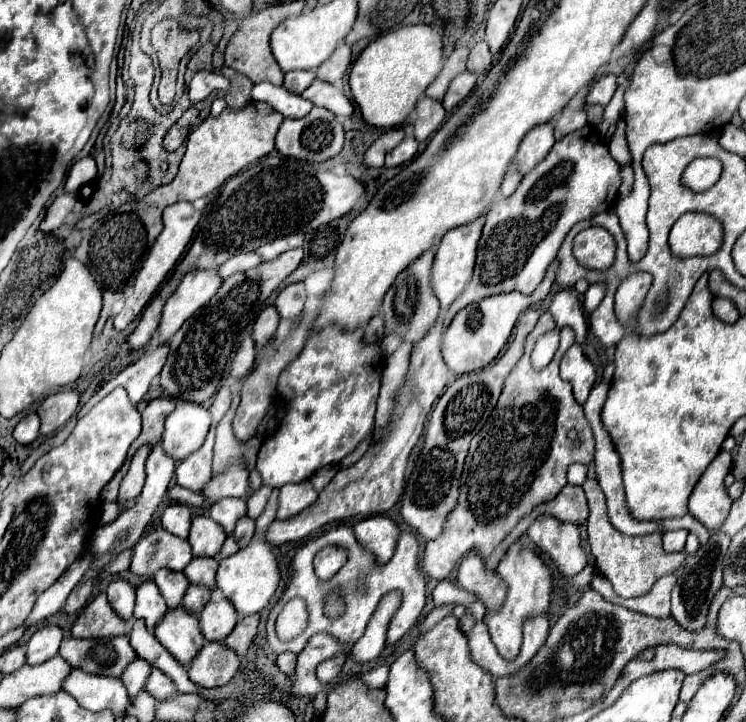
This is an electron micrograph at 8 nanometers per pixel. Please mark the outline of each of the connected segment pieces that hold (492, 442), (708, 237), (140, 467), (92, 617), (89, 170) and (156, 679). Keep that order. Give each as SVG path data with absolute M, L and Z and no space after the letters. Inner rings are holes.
M543 313L525 339L523 357L505 379L491 417L471 441L461 473L457 507L445 519L441 537L425 545L423 571L433 579L445 579L467 553L477 553L481 559L489 557L523 515L531 513L535 505L553 499L567 485L565 473L571 463L587 465L593 461L595 441L583 407L575 401L571 385L559 377L559 361L575 341L575 331L561 327L561 345L545 369L535 371L529 361L537 337L551 329L555 329L555 321L551 313ZM571 427L579 431L577 445L571 445L567 437Z
M685 213L669 233L669 247L675 257L713 255L721 243L721 223L705 213Z
M141 445L141 449L137 449L137 453L131 459L129 471L125 473L121 487L119 487L119 501L127 501L127 499L135 499L139 497L143 483L145 483L145 461L149 455L149 445Z
M99 593L85 609L79 613L71 627L73 637L115 637L127 635L131 623L119 619L107 603L107 595Z
M91 155L79 159L79 161L71 167L71 171L69 171L69 175L67 175L65 193L75 193L75 191L79 191L83 185L89 185L95 177L97 177L95 159L93 159Z
M153 667L153 673L149 675L149 681L145 685L145 691L149 695L153 695L157 701L161 701L161 699L167 699L167 697L175 695L177 693L177 687L173 685L173 681L165 673L161 673L157 667Z

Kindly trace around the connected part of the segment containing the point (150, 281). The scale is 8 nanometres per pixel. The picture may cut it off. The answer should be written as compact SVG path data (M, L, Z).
M187 201L169 205L169 207L163 211L163 225L165 225L165 227L163 227L161 235L157 237L157 241L155 241L155 245L153 245L153 249L151 249L147 261L143 263L143 269L139 271L139 275L137 275L137 279L135 279L135 285L133 285L133 289L131 289L131 295L127 297L125 309L115 317L115 329L117 329L117 331L123 331L123 329L143 311L143 307L149 303L149 299L155 295L155 291L157 291L159 285L165 281L165 277L169 275L169 271L175 267L177 259L179 259L181 253L185 251L187 243L191 241L193 231L195 231L195 227L197 227L199 219L201 219L201 211L193 209L193 205L187 203Z

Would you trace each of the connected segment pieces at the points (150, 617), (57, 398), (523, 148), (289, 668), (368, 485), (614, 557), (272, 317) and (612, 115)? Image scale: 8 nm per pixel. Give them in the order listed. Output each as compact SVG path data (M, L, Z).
M145 581L141 585L137 585L135 589L135 611L133 617L143 619L147 623L147 629L153 631L155 623L163 617L163 613L167 611L165 599L161 597L157 585L153 581Z
M61 391L47 397L37 409L37 415L41 417L41 435L57 431L75 413L77 403L79 403L77 391Z
M547 123L547 125L537 125L535 129L531 129L521 145L519 145L519 151L517 151L517 169L521 171L521 175L529 173L539 161L541 157L545 157L551 147L553 147L555 139L553 139L553 125Z
M281 653L279 657L277 657L277 665L279 665L279 669L285 673L285 675L291 675L293 673L293 669L295 669L295 653Z
M437 319L433 329L429 329L429 333L425 333L425 337L413 349L407 383L397 397L395 417L393 417L391 425L387 427L387 435L373 449L369 449L355 465L341 469L333 477L333 481L319 493L319 499L315 505L303 509L299 515L291 517L291 519L285 519L285 521L275 519L269 525L267 535L265 535L265 539L271 545L283 545L287 541L297 541L297 539L309 537L319 527L323 527L325 523L331 523L331 521L339 521L339 519L347 519L347 517L355 517L355 515L369 517L369 515L385 513L397 503L397 499L401 497L403 487L405 487L407 457L423 433L427 413L431 411L433 401L447 387L449 369L445 367L443 357L441 357L441 333L443 333L443 319Z
M587 479L583 485L583 491L589 501L587 533L589 533L589 541L593 541L591 553L595 555L599 573L605 573L605 577L613 583L613 589L621 597L633 597L633 590L642 592L642 595L647 594L659 577L673 573L675 569L679 569L685 563L687 555L684 550L679 553L665 553L663 551L661 533L651 533L645 537L629 537L629 535L619 533L607 517L605 495L603 495L597 479Z
M267 305L259 313L259 317L255 319L255 325L253 325L253 339L255 339L257 347L263 347L263 345L267 345L269 339L273 339L277 325L279 325L279 313L273 305Z
M619 89L613 99L609 101L609 105L605 107L605 119L607 121L613 121L613 119L619 119L621 113L623 113L623 91L625 89Z

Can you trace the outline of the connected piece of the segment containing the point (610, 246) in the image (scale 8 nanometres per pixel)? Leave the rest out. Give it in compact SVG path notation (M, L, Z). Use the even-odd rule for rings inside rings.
M587 227L577 233L573 255L581 267L605 271L615 261L615 239L603 227Z

